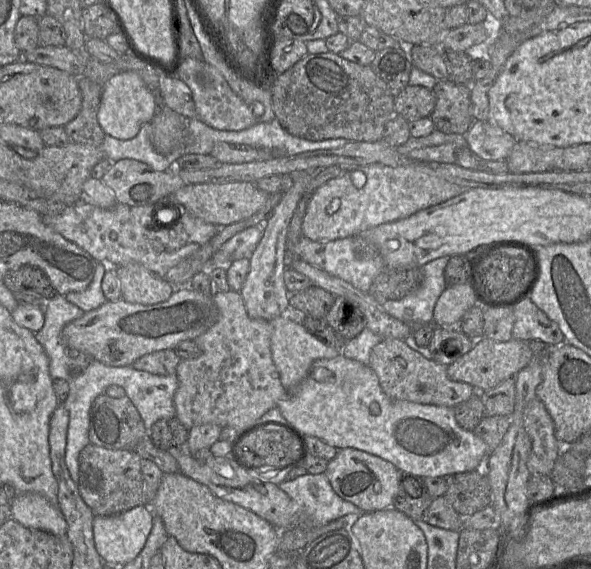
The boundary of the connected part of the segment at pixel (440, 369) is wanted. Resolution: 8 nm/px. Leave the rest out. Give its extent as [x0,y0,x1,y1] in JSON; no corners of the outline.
[369,339,477,408]

